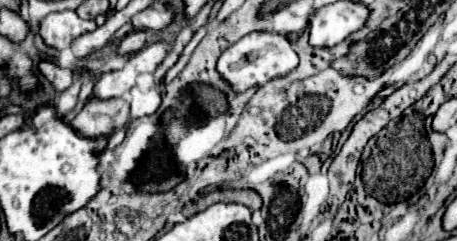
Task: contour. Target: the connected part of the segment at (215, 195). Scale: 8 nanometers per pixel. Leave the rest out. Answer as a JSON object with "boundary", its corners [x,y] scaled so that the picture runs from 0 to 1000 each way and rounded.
{"boundary":[[[464,788],[433,830],[433,871],[451,871],[473,838],[516,838],[551,871],[565,871],[573,855],[573,822],[556,788]]]}

